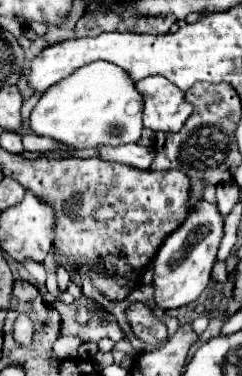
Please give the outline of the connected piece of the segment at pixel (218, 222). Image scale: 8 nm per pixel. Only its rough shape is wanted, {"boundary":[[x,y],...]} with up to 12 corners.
{"boundary":[[200,200],[154,260],[164,310],[206,288],[224,238],[218,204]]}

